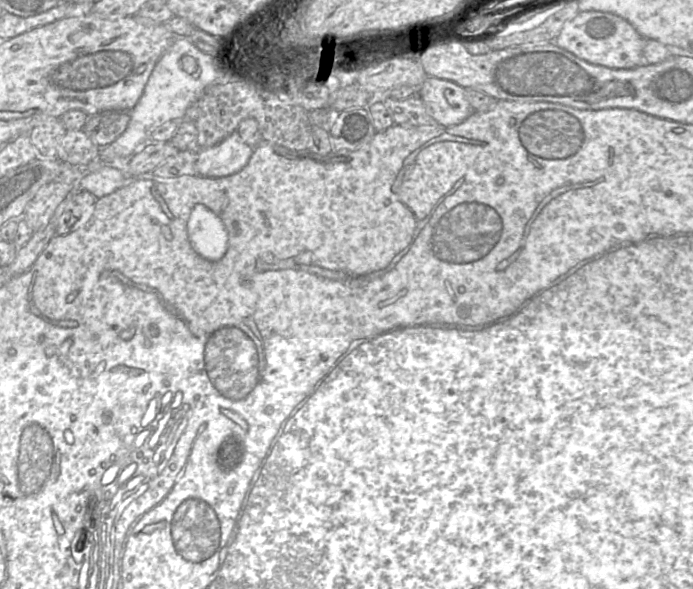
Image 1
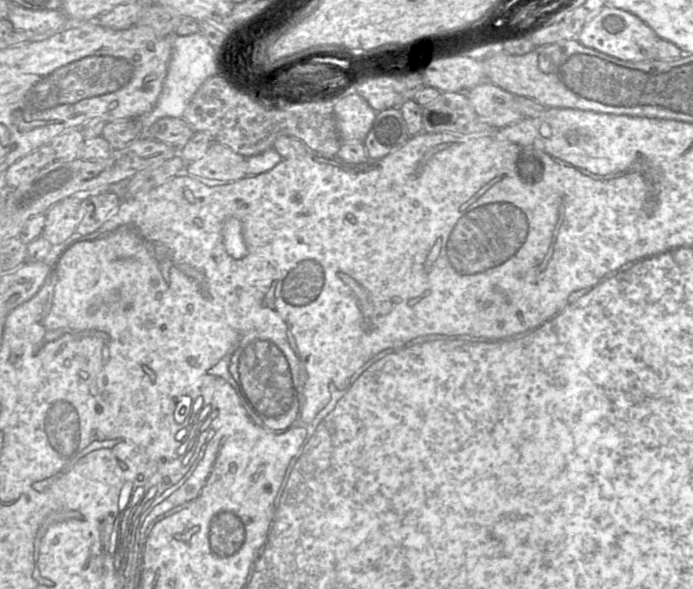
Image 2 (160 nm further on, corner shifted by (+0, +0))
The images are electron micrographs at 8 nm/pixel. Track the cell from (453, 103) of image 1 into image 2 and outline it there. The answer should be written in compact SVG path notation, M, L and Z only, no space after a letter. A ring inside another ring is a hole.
M491 82L459 93L466 93L476 114L494 128L505 128L526 118L516 111L514 95Z

